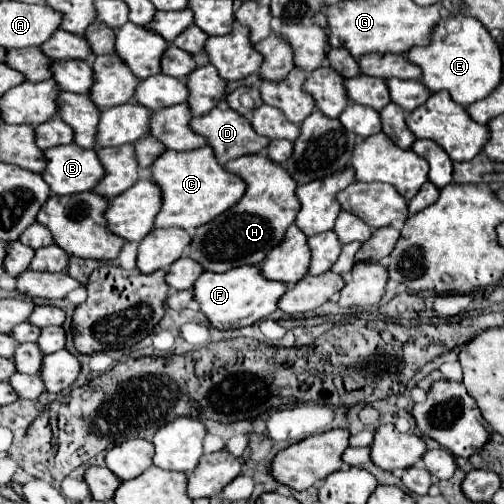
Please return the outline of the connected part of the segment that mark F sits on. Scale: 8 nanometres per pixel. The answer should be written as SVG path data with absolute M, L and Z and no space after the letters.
M235 267L225 273L203 273L193 285L193 299L199 303L199 311L207 317L209 325L215 329L235 329L247 327L277 309L279 297L285 293L287 285L281 281L269 281L261 277L259 267Z

